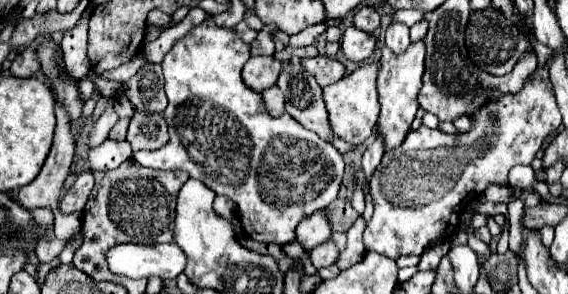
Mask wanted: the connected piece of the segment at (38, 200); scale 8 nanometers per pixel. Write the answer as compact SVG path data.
M55 95L55 115L57 115L55 139L45 159L45 165L41 167L41 175L37 175L37 179L29 183L29 187L23 187L19 191L21 205L25 205L31 211L37 207L57 209L59 193L69 175L75 139L69 127L69 115L65 115L65 107L61 107L61 101L57 99L57 95Z

